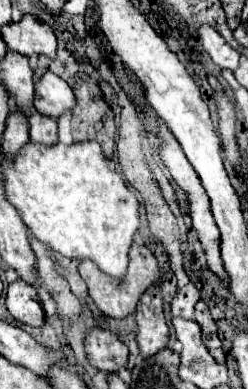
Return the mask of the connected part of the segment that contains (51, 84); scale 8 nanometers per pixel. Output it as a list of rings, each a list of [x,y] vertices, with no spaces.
[[[44,73],[40,77],[34,95],[34,107],[42,115],[58,119],[66,109],[74,107],[72,89],[68,87],[68,83],[64,83],[64,79],[60,79],[54,73]]]

